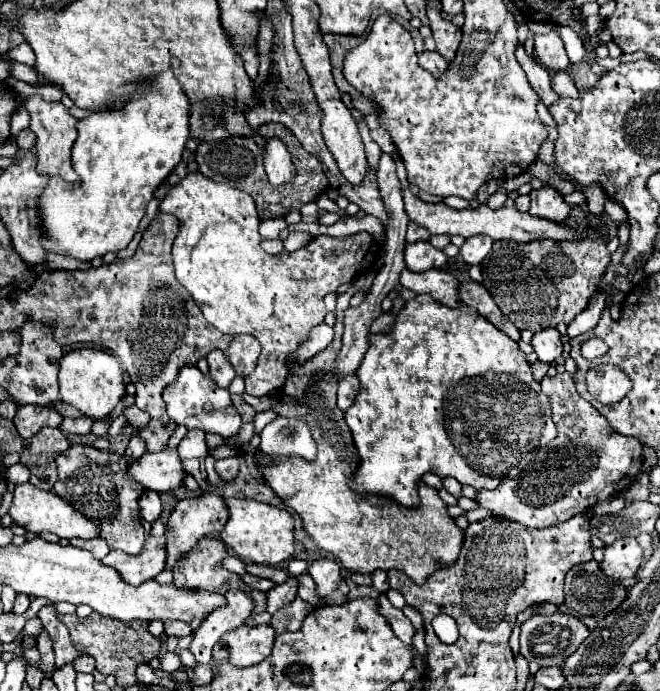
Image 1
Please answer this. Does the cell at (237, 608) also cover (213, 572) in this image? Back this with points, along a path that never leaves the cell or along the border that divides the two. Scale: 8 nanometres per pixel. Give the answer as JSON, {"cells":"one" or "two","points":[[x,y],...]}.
{"cells":"two","points":[[224,595],[230,590],[245,590],[249,592],[255,604],[252,615]]}

